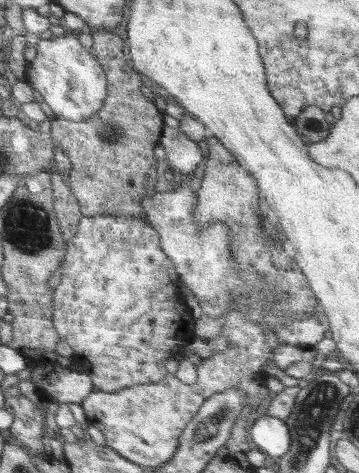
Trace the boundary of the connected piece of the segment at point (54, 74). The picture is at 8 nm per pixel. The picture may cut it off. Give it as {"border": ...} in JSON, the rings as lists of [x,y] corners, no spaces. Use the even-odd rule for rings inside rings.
{"border":[[[53,35],[49,40],[40,41],[36,48],[37,56],[26,68],[27,83],[35,90],[38,99],[51,108],[55,118],[79,122],[87,120],[103,106],[101,100],[108,96],[105,94],[108,80],[105,80],[105,72],[94,53],[83,48],[77,35]]]}

